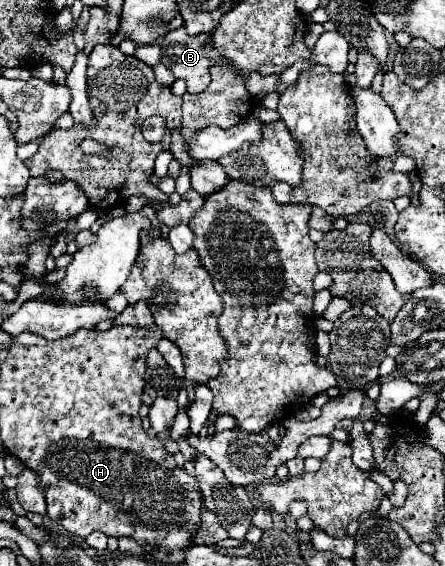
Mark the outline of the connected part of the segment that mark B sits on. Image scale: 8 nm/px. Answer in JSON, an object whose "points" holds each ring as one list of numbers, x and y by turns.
{"points":[[183,27,163,37,161,51,163,65,167,65,177,79,185,79,189,93,205,91,211,81,209,69,217,63,227,63,227,59,213,49,209,35,191,37]]}

